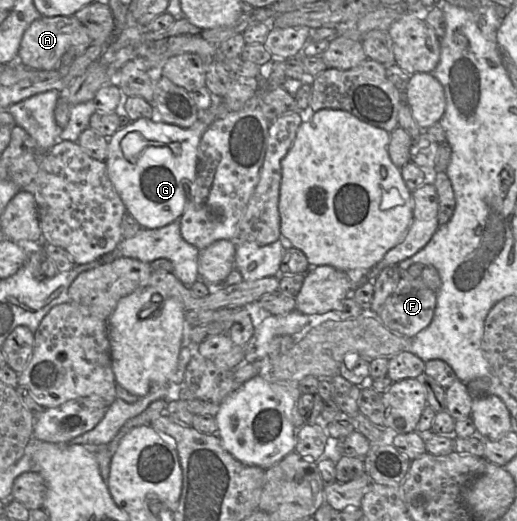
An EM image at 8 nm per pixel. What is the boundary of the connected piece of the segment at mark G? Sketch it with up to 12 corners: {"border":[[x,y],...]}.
{"border":[[141,118],[108,141],[107,175],[145,229],[182,215],[204,132]]}

